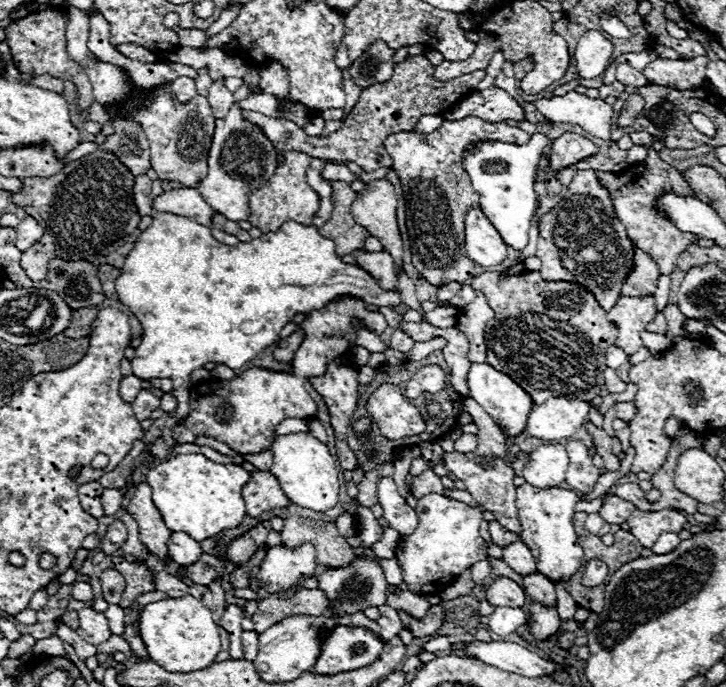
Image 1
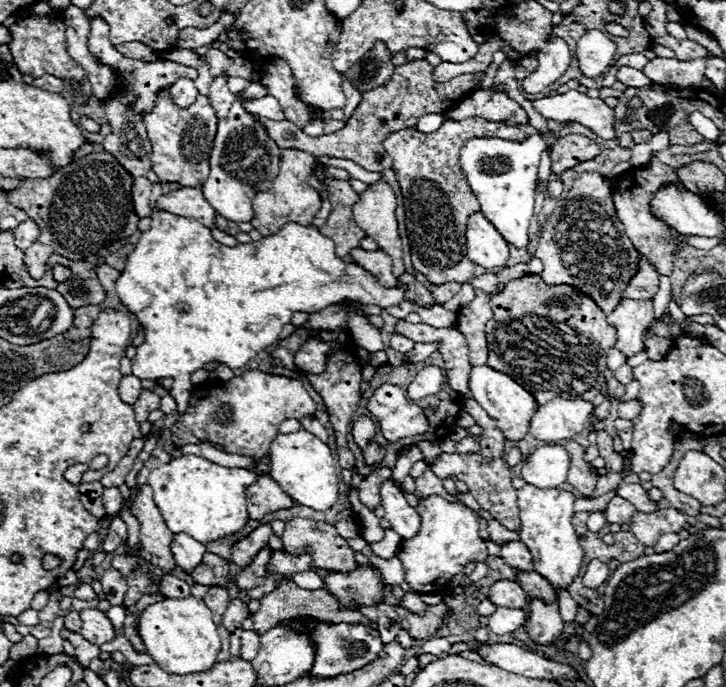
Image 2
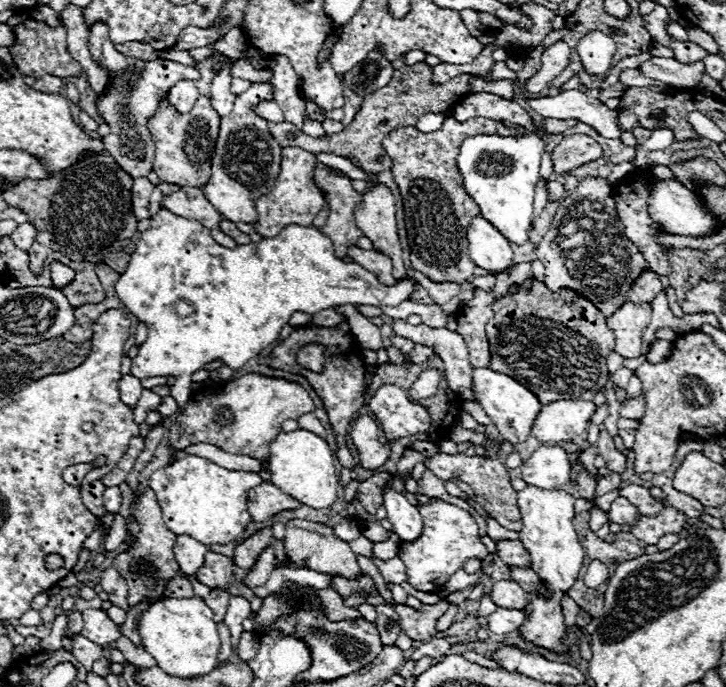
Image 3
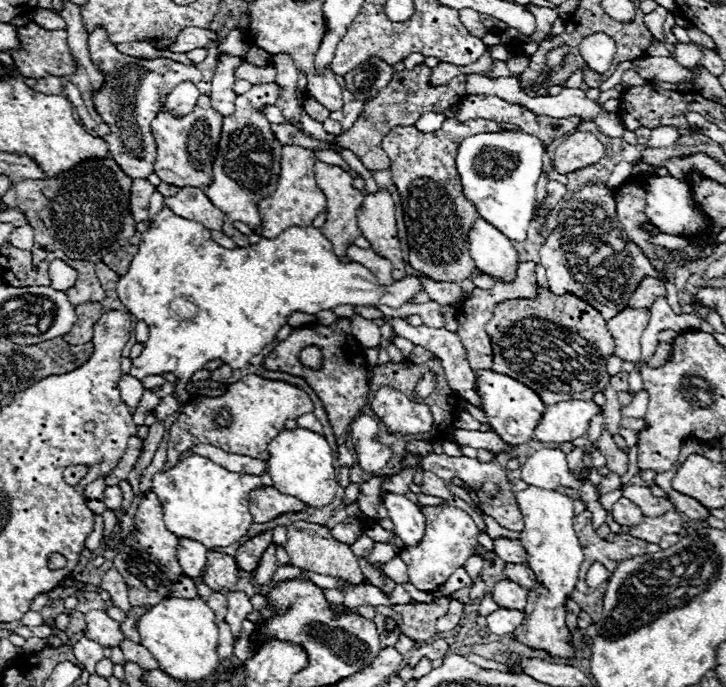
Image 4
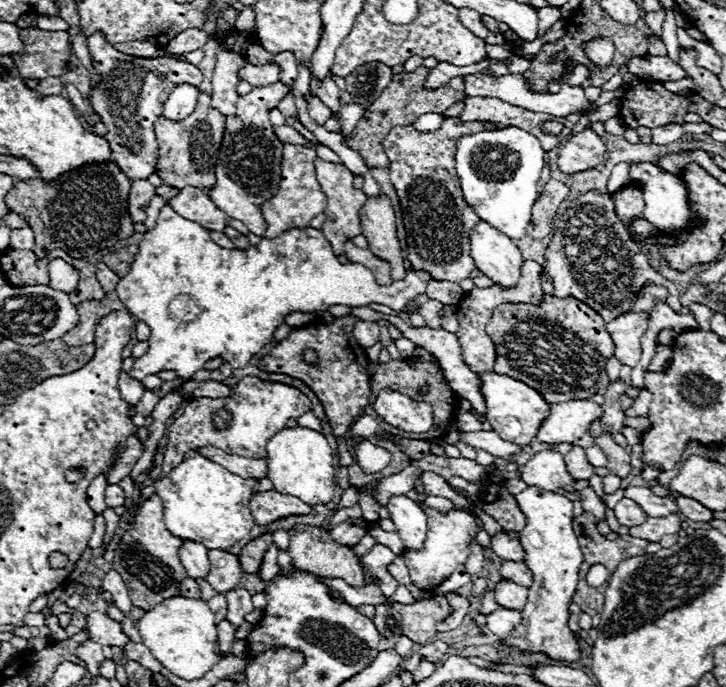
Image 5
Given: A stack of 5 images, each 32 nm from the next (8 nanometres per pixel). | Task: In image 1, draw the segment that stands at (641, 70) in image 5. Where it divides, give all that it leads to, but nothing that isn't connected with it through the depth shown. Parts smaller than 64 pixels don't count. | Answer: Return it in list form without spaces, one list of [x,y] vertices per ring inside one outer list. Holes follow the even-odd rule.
[[[698,56],[692,60],[673,60],[658,57],[644,68],[644,76],[658,86],[670,86],[678,90],[700,88],[704,82],[708,58]]]

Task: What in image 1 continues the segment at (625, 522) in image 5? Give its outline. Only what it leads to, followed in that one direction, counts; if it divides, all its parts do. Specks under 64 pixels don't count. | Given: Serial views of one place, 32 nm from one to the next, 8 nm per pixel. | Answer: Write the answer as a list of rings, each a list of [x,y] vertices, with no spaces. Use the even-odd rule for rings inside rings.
[[[610,496],[604,506],[600,508],[600,514],[602,518],[608,522],[608,524],[622,524],[630,518],[630,512],[634,512],[634,504],[628,502],[628,500],[622,500],[618,496]]]

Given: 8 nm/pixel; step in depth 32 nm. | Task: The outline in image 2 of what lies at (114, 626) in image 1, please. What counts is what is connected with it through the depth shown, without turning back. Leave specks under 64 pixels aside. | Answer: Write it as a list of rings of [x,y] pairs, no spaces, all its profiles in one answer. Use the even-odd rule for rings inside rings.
[[[110,606],[110,608],[106,610],[106,616],[110,618],[110,622],[114,624],[116,632],[120,634],[120,630],[122,630],[122,624],[124,624],[124,608],[122,608],[122,606]]]

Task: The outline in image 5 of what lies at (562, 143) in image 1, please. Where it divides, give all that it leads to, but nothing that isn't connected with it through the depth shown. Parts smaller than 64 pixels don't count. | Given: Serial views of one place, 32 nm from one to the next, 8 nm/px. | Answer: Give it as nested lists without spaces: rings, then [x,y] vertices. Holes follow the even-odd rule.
[[[594,130],[572,134],[558,148],[558,168],[564,174],[576,174],[596,168],[606,154],[606,146]]]

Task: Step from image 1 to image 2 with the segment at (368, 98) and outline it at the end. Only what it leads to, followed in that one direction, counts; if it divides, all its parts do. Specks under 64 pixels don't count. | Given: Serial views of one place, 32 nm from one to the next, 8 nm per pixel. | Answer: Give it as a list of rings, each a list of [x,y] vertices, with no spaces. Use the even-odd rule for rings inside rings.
[[[416,60],[412,64],[404,64],[404,66],[396,68],[390,82],[386,86],[378,86],[376,90],[366,92],[362,96],[360,106],[354,110],[354,116],[348,120],[348,124],[340,132],[334,132],[328,136],[308,136],[296,124],[292,124],[288,120],[274,122],[274,120],[262,118],[262,116],[256,116],[256,118],[266,124],[268,134],[272,136],[274,142],[278,142],[280,148],[300,148],[316,158],[322,154],[336,156],[336,158],[348,158],[368,172],[382,172],[382,170],[392,168],[392,158],[388,154],[384,154],[384,146],[382,146],[382,140],[390,132],[416,126],[416,122],[418,122],[416,118],[420,118],[424,114],[446,112],[462,96],[466,96],[474,88],[474,84],[484,76],[484,74],[470,74],[466,78],[458,76],[446,84],[440,84],[440,82],[432,80],[432,70],[434,68],[426,60]]]

